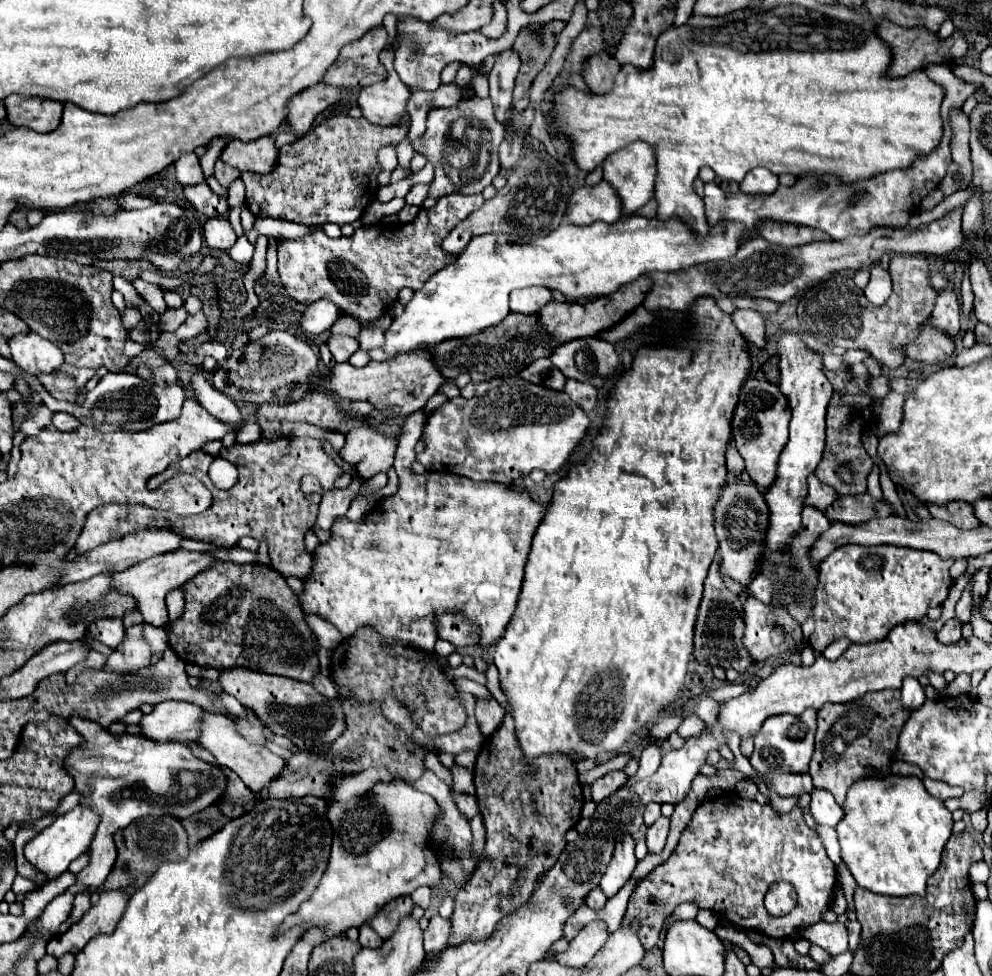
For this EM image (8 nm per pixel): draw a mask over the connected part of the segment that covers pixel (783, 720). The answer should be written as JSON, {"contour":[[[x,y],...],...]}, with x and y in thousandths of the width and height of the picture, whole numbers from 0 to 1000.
{"contour":[[[813,726],[806,735],[786,733],[776,735],[766,745],[760,755],[760,772],[756,776],[758,786],[766,794],[782,794],[782,792],[810,792],[815,790],[815,782],[821,772],[821,749],[823,749],[823,728]]]}

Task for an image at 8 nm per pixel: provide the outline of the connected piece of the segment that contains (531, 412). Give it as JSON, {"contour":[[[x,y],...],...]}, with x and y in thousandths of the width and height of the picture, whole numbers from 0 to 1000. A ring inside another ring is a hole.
{"contour":[[[524,386],[488,390],[480,394],[480,405],[476,409],[460,407],[450,415],[440,419],[427,438],[425,450],[429,452],[429,462],[419,470],[431,483],[452,483],[458,487],[470,487],[476,493],[500,493],[518,495],[532,487],[536,481],[548,481],[550,485],[563,485],[575,472],[575,466],[585,458],[595,442],[593,425],[567,401],[548,399],[526,390]]]}

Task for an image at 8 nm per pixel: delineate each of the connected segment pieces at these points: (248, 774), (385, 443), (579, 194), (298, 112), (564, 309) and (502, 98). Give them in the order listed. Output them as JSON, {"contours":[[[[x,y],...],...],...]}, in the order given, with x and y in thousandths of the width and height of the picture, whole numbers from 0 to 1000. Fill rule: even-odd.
{"contours":[[[[204,731],[202,733],[202,755],[200,755],[200,763],[208,769],[212,769],[218,780],[224,784],[224,786],[230,786],[234,788],[238,794],[242,794],[242,798],[254,808],[254,810],[262,810],[266,804],[272,802],[274,796],[278,796],[278,792],[282,788],[286,788],[288,780],[276,772],[272,772],[268,765],[264,763],[258,763],[258,761],[252,761],[248,759],[240,749],[238,749],[238,743],[232,735],[228,733],[214,733],[214,731]]],[[[363,435],[349,444],[343,468],[349,474],[359,476],[360,486],[371,492],[395,478],[399,456],[401,444],[391,446],[373,435]]],[[[605,185],[599,192],[585,192],[577,198],[575,208],[573,208],[573,216],[571,222],[575,224],[575,228],[579,231],[595,231],[599,226],[609,226],[609,228],[619,228],[627,222],[627,206],[621,198],[621,194],[617,194],[617,190],[613,185]]],[[[321,85],[294,99],[294,103],[290,106],[290,126],[294,128],[294,134],[298,134],[298,138],[306,138],[313,132],[315,124],[321,120],[321,116],[341,106],[341,93],[347,95],[349,91],[331,85]]],[[[643,284],[641,288],[637,288],[637,292],[629,292],[629,296],[623,296],[621,300],[611,302],[611,304],[603,304],[601,308],[593,308],[591,313],[585,313],[581,308],[567,308],[567,310],[554,308],[544,319],[544,327],[548,329],[548,333],[552,333],[552,341],[556,341],[556,349],[560,349],[560,356],[563,356],[569,349],[595,345],[595,343],[601,343],[603,339],[613,337],[619,331],[623,331],[631,321],[635,321],[639,315],[647,313],[655,292],[657,290],[653,288],[653,284]]],[[[508,52],[494,73],[494,101],[498,106],[498,118],[508,128],[510,118],[516,112],[518,83],[524,71],[524,58],[518,52]]]]}

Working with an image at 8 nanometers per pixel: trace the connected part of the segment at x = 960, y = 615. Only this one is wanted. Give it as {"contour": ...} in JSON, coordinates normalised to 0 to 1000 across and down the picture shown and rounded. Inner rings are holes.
{"contour":[[[977,594],[963,623],[964,633],[971,638],[977,637],[980,629],[980,607],[978,603],[978,597],[979,594]]]}

